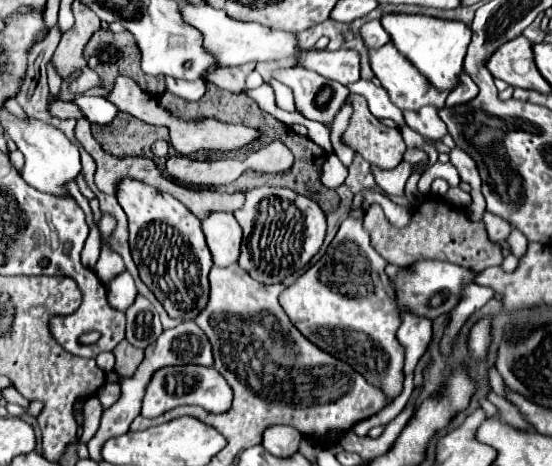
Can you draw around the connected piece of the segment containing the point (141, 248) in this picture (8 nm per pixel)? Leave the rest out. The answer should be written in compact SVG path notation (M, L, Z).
M131 179L119 183L117 199L129 219L129 245L141 281L161 301L169 317L183 321L195 319L201 309L207 307L207 275L213 267L199 219L175 197L159 193L151 185Z

